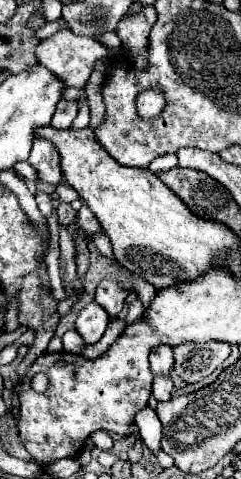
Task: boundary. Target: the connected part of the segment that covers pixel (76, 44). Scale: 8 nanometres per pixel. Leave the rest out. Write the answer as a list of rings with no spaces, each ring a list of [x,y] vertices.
[[[60,30],[52,38],[46,38],[36,52],[40,64],[64,80],[66,88],[84,86],[96,62],[104,56],[108,56],[108,50],[102,44],[92,38],[76,36],[70,30]]]

